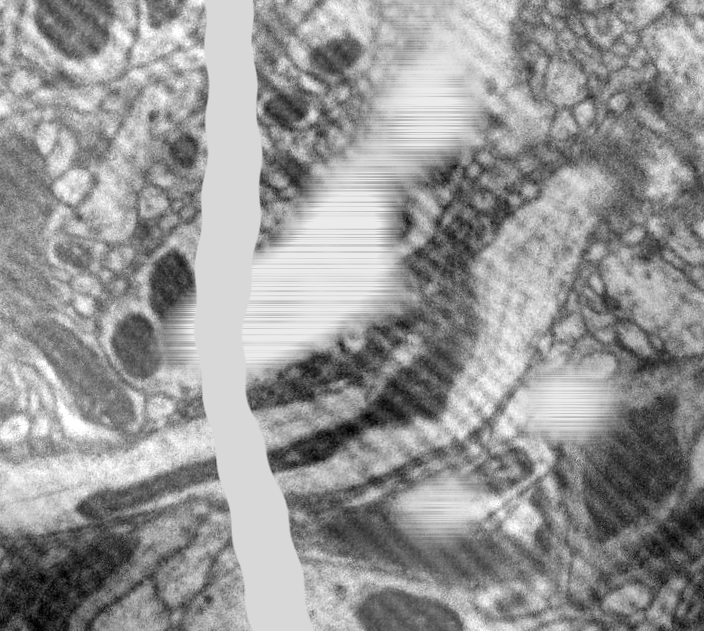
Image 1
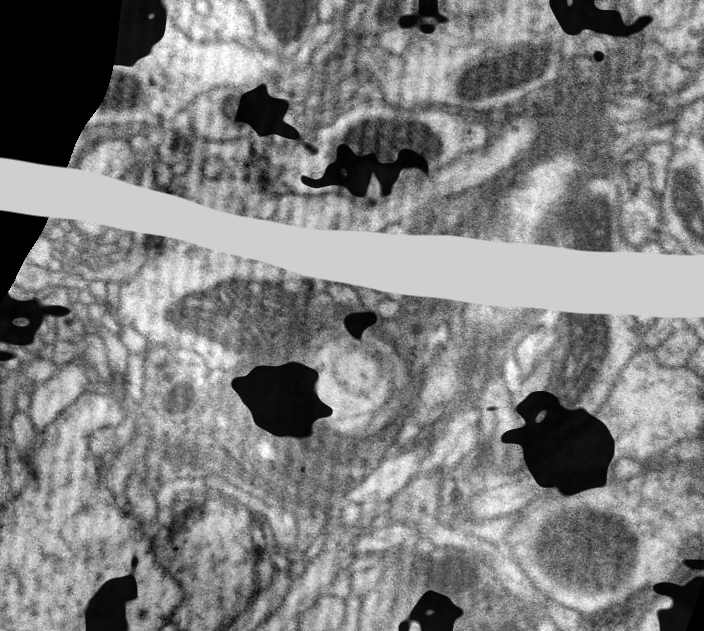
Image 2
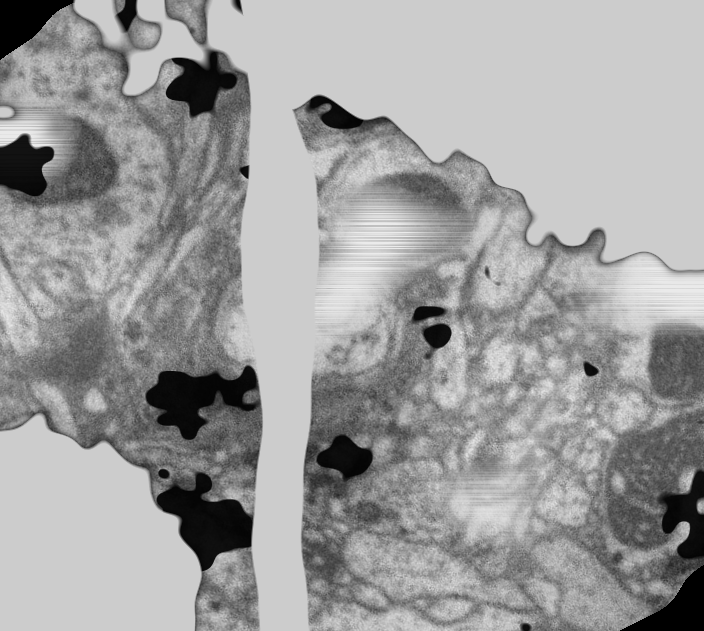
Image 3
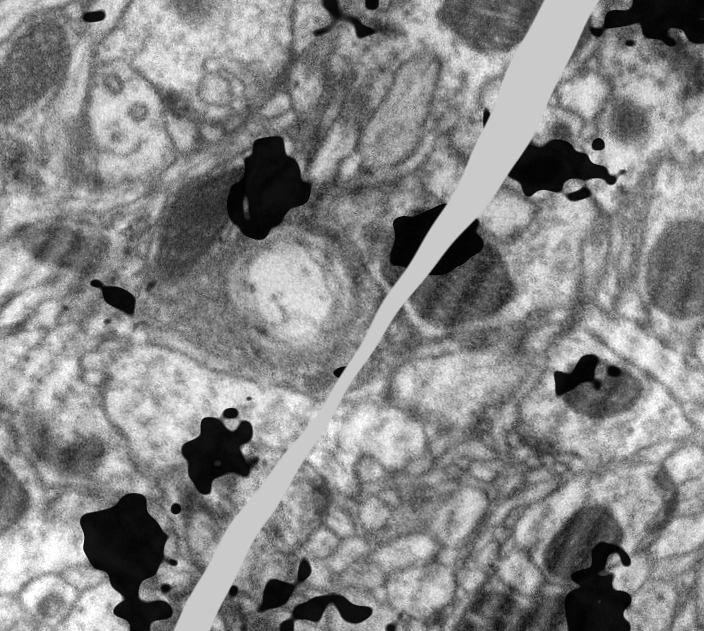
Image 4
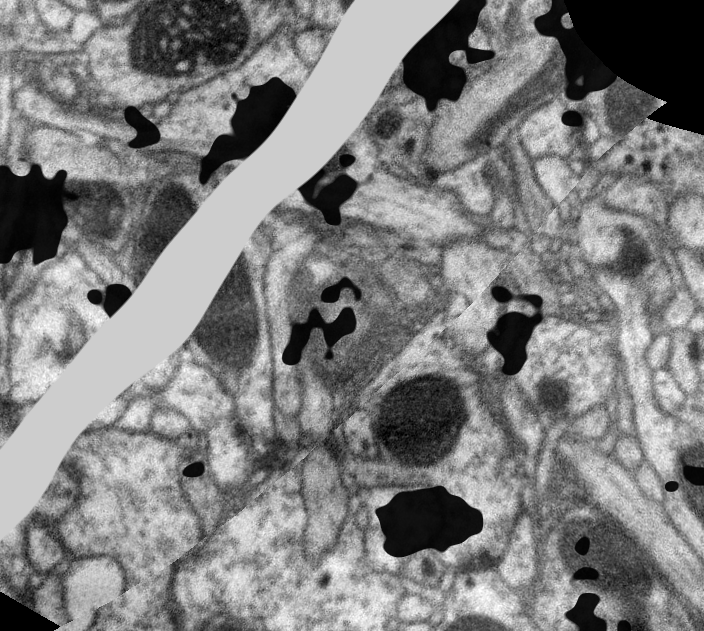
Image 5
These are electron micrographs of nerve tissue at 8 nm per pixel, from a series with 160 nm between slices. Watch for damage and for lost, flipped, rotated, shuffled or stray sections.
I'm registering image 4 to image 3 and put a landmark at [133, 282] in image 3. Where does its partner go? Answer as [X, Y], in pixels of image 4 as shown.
[198, 159]

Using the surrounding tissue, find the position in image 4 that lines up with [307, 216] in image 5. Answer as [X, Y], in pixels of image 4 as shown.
[211, 358]

